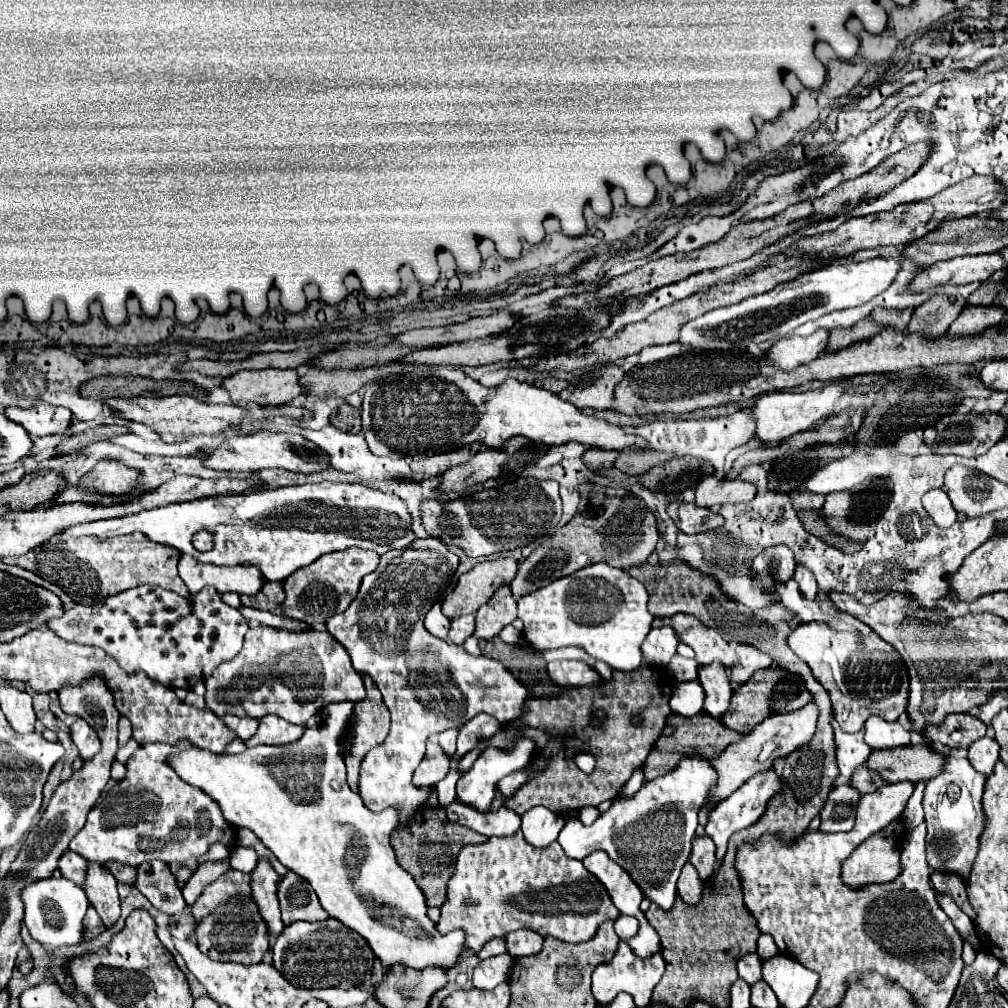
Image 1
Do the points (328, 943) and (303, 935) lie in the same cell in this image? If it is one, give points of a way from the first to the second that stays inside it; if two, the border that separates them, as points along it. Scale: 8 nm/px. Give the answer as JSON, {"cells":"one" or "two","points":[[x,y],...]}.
{"cells":"one","points":[[317,936]]}

